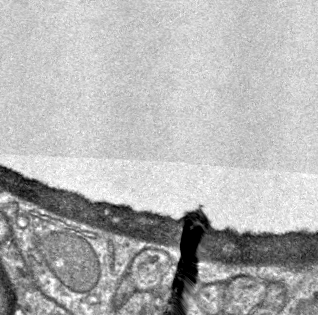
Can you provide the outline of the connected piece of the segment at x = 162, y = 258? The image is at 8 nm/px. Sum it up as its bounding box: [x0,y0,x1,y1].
[126,250,171,292]

